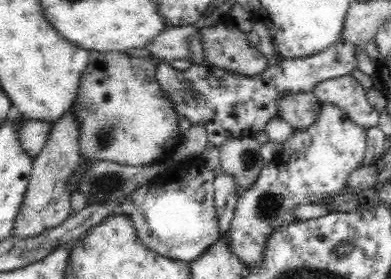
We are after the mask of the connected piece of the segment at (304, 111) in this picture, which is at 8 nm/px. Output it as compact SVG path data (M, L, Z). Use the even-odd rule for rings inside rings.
M296 92L279 100L279 116L294 129L312 127L320 115L322 104L312 92Z

